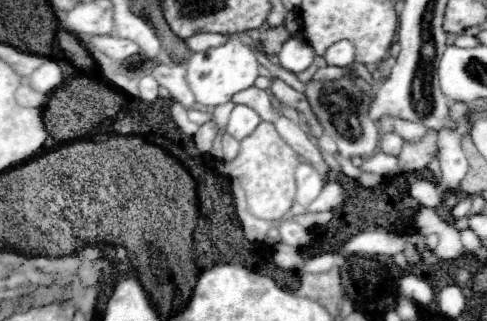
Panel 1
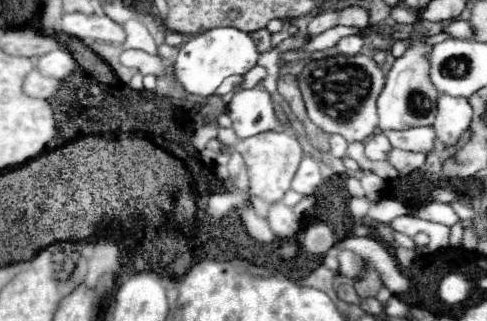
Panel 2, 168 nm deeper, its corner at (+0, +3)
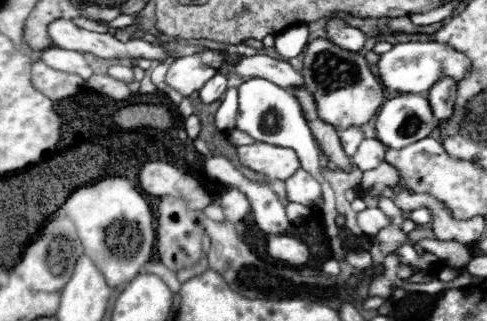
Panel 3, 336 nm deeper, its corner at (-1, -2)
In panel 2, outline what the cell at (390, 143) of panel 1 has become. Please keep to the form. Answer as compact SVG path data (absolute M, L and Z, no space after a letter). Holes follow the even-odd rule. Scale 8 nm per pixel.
M376 133L372 139L366 139L366 157L368 159L372 159L372 161L386 159L386 155L390 155L390 151L392 151L392 147L384 133Z

